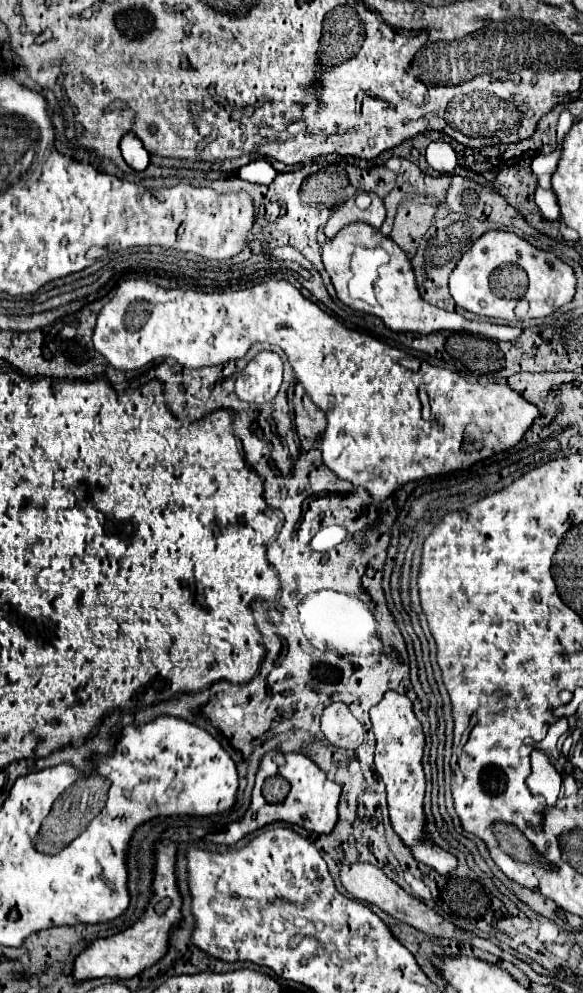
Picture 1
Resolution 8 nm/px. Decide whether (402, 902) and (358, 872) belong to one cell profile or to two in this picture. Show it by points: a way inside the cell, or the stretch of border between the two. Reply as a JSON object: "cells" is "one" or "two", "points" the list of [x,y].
{"cells":"one","points":[[380,889]]}

